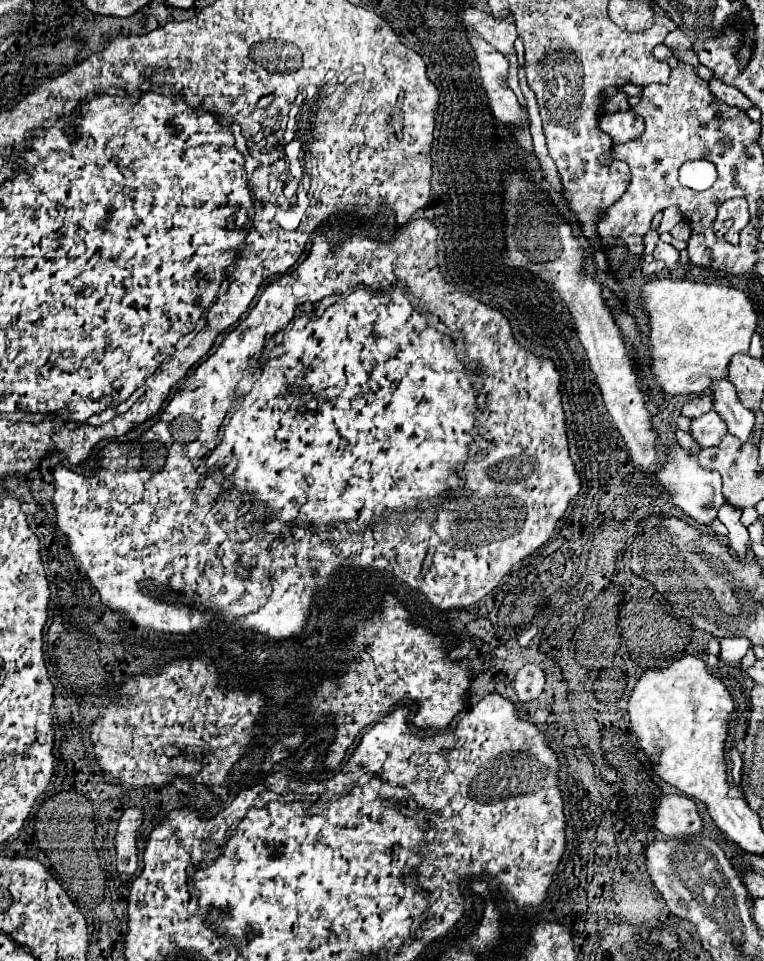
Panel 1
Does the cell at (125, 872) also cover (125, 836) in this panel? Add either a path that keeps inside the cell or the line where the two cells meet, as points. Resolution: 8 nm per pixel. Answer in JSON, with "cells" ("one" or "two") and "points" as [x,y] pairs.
{"cells":"one","points":[[123,854]]}

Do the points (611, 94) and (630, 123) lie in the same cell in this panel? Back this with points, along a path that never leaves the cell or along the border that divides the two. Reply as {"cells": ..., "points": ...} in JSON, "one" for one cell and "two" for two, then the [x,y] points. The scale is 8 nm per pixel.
{"cells":"two","points":[[601,112],[613,113],[616,111],[625,111],[631,108]]}

